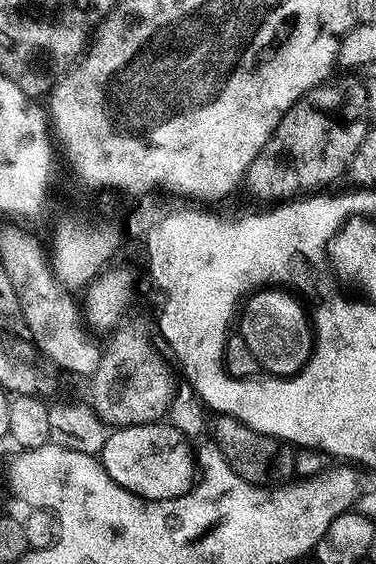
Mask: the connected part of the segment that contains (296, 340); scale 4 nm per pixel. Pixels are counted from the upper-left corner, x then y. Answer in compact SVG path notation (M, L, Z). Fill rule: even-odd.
M268 287L250 294L241 309L243 341L272 377L293 377L307 366L313 348L313 325L303 305L283 287Z

